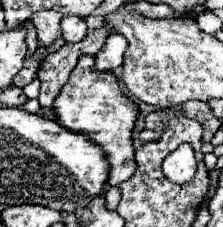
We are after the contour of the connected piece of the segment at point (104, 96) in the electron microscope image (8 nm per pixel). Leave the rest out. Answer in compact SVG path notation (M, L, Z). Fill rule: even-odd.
M81 55L75 69L71 71L69 81L61 89L61 93L55 97L53 111L55 119L69 131L85 133L93 143L101 145L101 149L107 153L111 161L111 173L109 173L109 185L119 185L127 181L135 173L135 155L133 155L133 125L137 121L139 109L137 105L127 99L117 83L117 77L113 73L97 73L93 71L93 57Z

